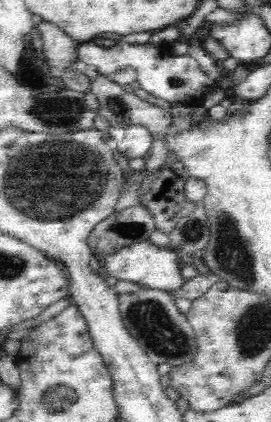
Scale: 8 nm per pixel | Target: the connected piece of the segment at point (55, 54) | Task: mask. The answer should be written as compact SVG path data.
M41 21L34 25L34 31L42 36L41 48L45 53L45 60L55 70L66 69L77 60L78 44L59 26Z

